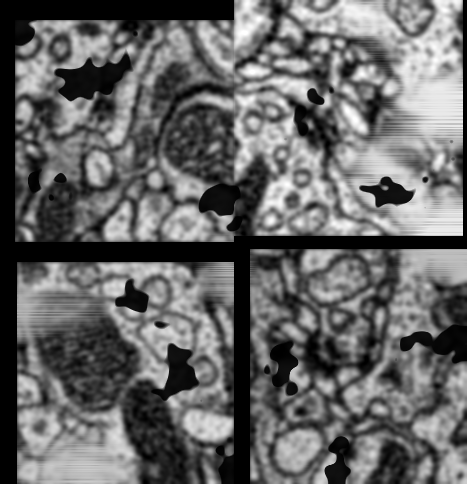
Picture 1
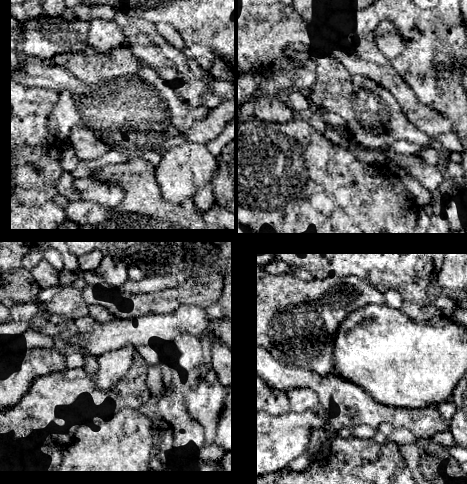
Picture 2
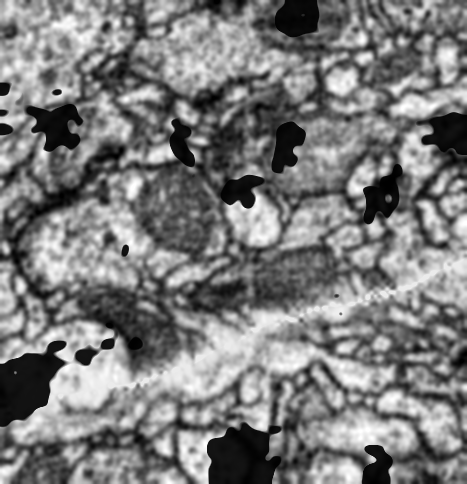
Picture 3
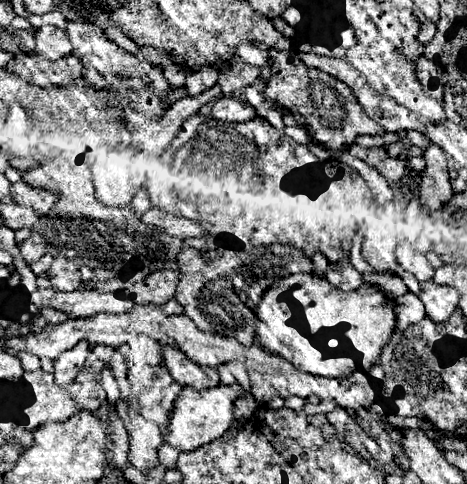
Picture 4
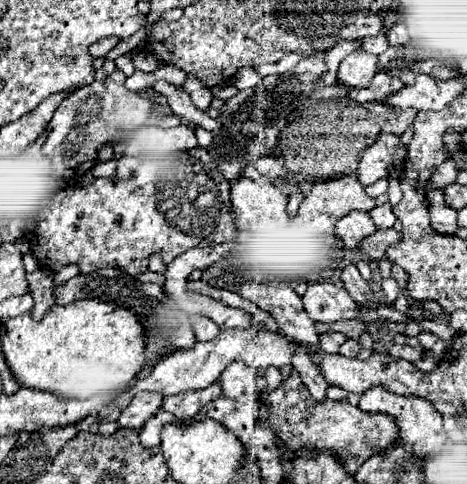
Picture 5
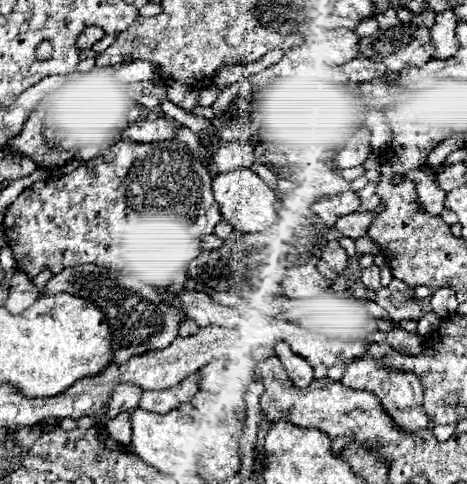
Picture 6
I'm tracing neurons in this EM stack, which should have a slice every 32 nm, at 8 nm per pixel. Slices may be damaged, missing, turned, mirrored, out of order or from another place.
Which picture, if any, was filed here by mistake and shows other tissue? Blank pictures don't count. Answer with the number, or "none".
1

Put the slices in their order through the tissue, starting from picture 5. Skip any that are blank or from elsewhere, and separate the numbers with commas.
5, 3, 6, 4, 2

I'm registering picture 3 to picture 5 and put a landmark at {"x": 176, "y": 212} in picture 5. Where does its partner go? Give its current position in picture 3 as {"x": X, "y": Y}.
{"x": 166, "y": 228}

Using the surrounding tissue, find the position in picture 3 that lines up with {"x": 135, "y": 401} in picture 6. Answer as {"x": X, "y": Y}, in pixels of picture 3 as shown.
{"x": 176, "y": 415}

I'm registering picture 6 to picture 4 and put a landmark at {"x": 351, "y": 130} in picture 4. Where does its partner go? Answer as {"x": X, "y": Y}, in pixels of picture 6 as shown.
{"x": 33, "y": 146}

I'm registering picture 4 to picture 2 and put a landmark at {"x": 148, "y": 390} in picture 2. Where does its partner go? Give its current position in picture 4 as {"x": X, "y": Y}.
{"x": 103, "y": 390}

